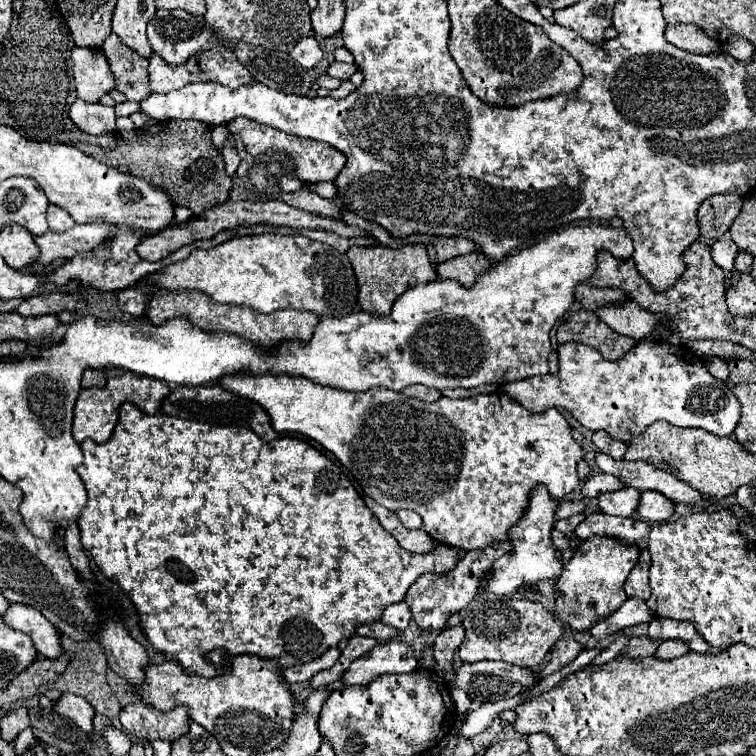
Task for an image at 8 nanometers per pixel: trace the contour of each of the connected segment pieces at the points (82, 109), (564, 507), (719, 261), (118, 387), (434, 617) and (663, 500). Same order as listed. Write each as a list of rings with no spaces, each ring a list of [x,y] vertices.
[[[76,99],[70,107],[70,119],[76,123],[78,129],[90,135],[116,131],[114,109],[102,103],[86,103],[82,99]]]
[[[562,501],[556,509],[556,519],[568,519],[576,513],[582,513],[586,509],[586,505],[582,501]]]
[[[718,239],[718,241],[714,241],[710,251],[712,251],[712,259],[718,267],[722,267],[726,273],[730,273],[734,269],[734,259],[736,259],[738,247],[732,241]]]
[[[108,369],[106,371],[108,383],[106,387],[98,389],[82,389],[78,399],[76,399],[76,407],[74,407],[74,423],[72,423],[72,437],[82,443],[84,439],[92,439],[94,443],[104,443],[110,439],[112,429],[116,425],[116,417],[118,417],[118,407],[122,403],[134,403],[138,409],[142,409],[148,415],[154,415],[160,409],[160,401],[170,393],[170,387],[166,383],[162,383],[160,379],[152,379],[152,377],[144,377],[144,375],[134,375],[128,369]]]
[[[494,543],[492,547],[484,547],[484,551],[468,551],[464,555],[464,559],[460,559],[460,563],[448,571],[444,577],[438,575],[422,575],[418,577],[408,593],[406,593],[406,603],[412,611],[412,621],[422,629],[422,631],[438,631],[444,627],[446,619],[450,613],[454,611],[462,611],[474,597],[476,597],[476,589],[480,583],[480,575],[484,571],[490,569],[490,565],[500,559],[506,551],[510,551],[508,543]]]
[[[644,491],[638,513],[648,523],[662,523],[674,515],[674,503],[656,491]]]

